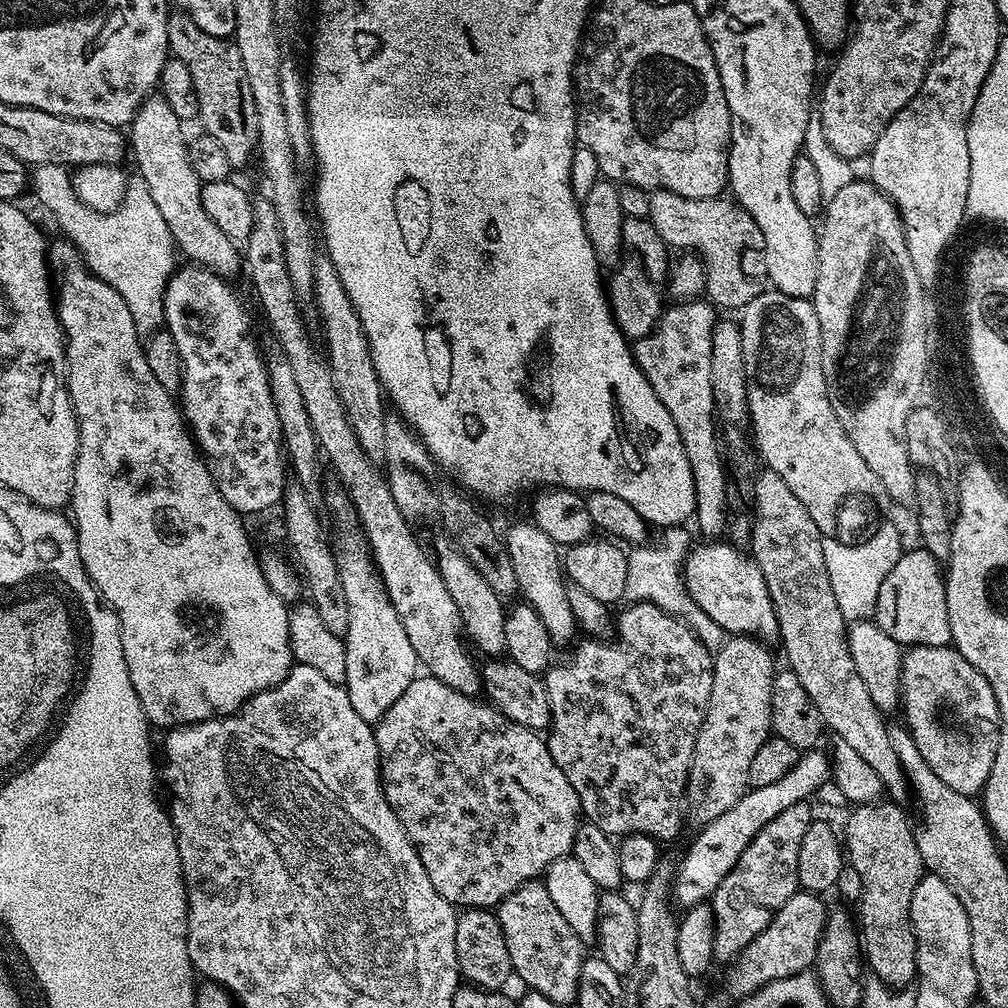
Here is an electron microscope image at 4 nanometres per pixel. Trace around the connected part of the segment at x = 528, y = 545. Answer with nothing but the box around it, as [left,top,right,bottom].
[502,522,578,645]

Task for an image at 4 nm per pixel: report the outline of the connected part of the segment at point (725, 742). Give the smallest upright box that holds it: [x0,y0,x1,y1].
[686,634,778,822]

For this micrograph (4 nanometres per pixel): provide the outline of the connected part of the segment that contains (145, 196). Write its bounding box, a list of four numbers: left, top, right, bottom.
[30,164,178,334]

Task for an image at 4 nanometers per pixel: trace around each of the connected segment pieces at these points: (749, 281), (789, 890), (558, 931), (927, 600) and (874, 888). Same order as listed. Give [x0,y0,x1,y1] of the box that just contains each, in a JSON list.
[[647,188,769,310],[710,810,814,961],[495,879,586,1005],[874,546,952,648],[842,802,926,990]]

